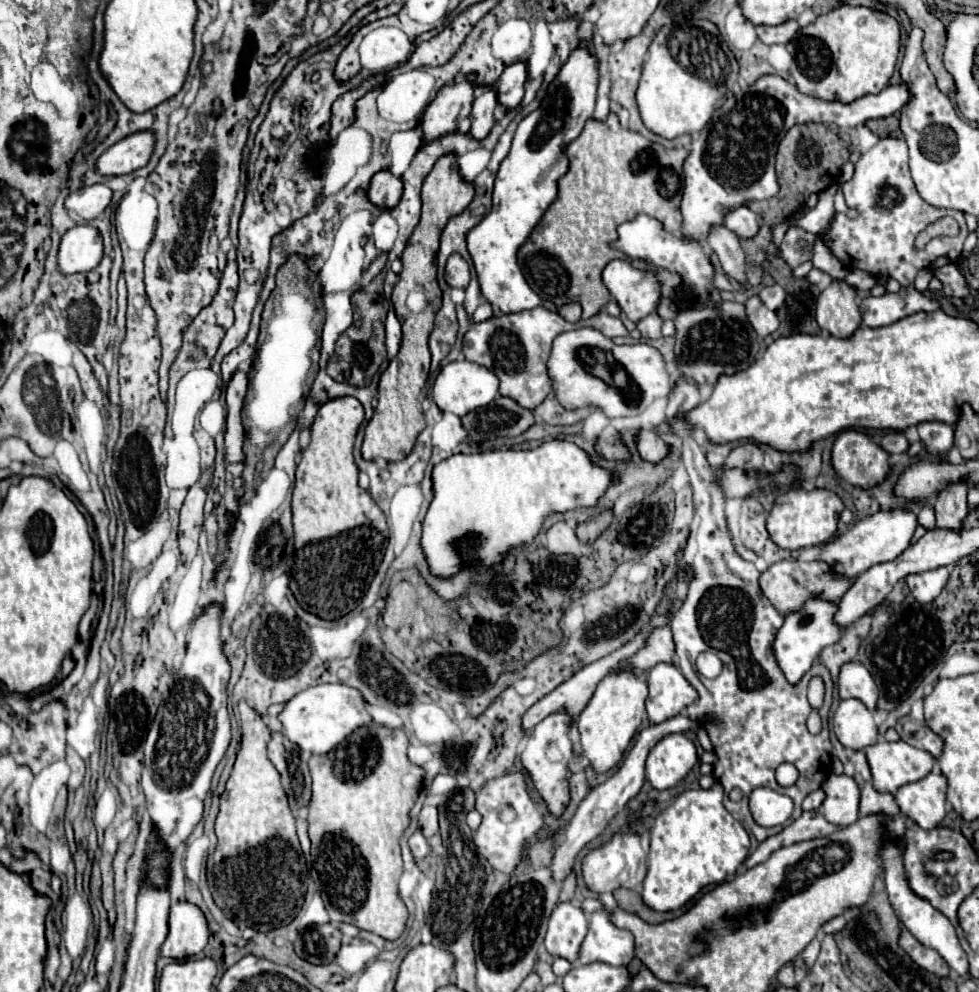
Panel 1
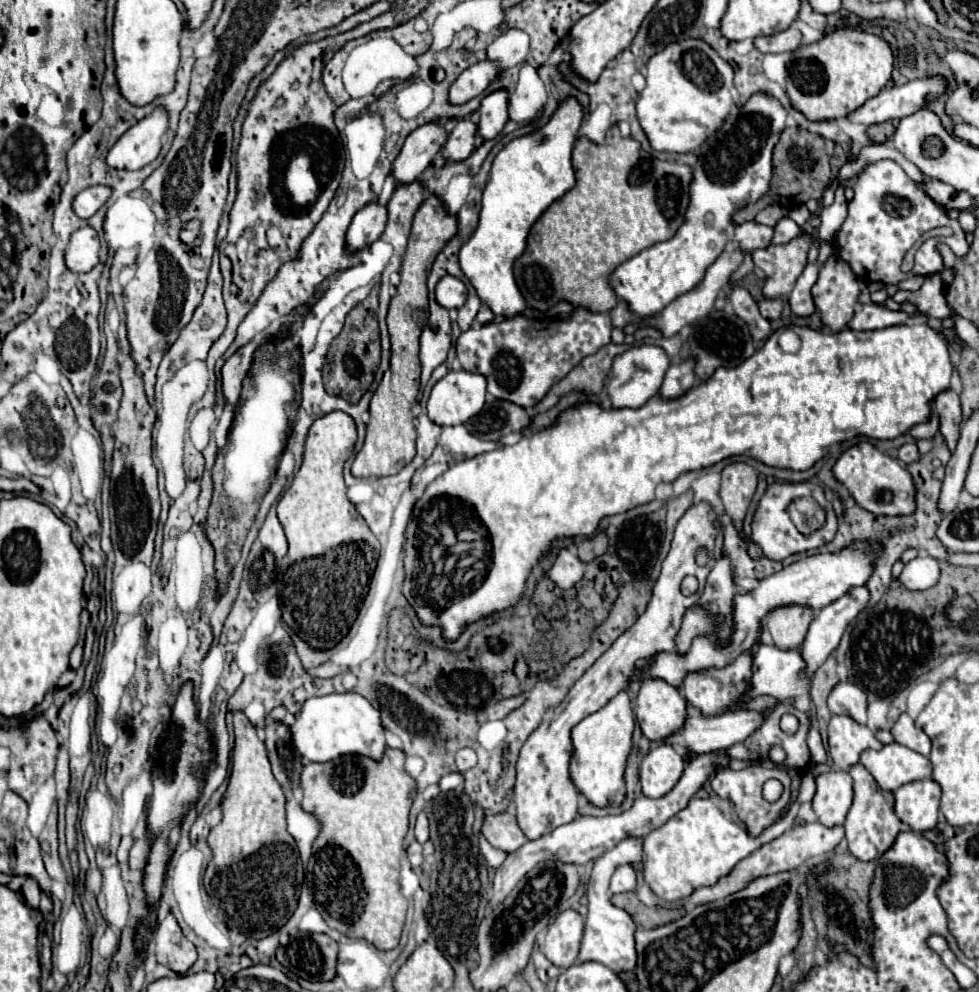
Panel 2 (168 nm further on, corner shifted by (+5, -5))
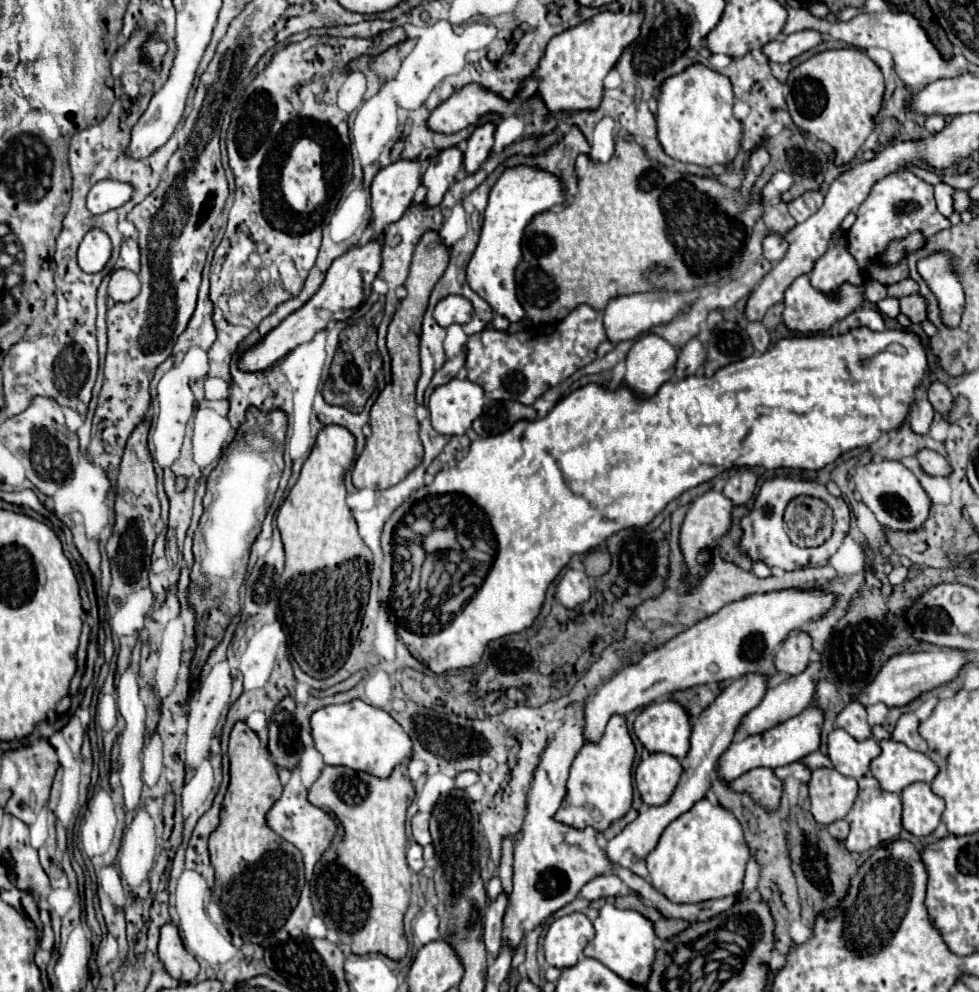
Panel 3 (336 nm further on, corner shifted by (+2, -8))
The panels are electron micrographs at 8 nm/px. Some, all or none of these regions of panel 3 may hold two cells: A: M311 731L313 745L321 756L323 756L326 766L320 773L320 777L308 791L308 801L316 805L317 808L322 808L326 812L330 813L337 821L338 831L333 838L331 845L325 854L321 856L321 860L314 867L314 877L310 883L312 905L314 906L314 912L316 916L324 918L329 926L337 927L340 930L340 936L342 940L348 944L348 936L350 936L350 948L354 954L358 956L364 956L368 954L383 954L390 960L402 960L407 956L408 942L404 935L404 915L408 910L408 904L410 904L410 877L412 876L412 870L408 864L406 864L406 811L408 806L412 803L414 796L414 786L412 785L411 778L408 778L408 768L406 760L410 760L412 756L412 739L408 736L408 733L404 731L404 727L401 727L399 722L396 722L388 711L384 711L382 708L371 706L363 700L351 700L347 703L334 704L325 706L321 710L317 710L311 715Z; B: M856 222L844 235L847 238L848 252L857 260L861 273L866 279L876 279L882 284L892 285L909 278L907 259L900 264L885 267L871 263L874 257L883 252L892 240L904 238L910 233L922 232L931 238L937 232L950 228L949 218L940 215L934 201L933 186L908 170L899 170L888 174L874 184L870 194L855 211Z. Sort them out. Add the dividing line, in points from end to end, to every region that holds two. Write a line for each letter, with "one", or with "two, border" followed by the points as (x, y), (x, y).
A: two, border (401, 764), (399, 763), (389, 776), (383, 778), (343, 765), (326, 765)
B: one

